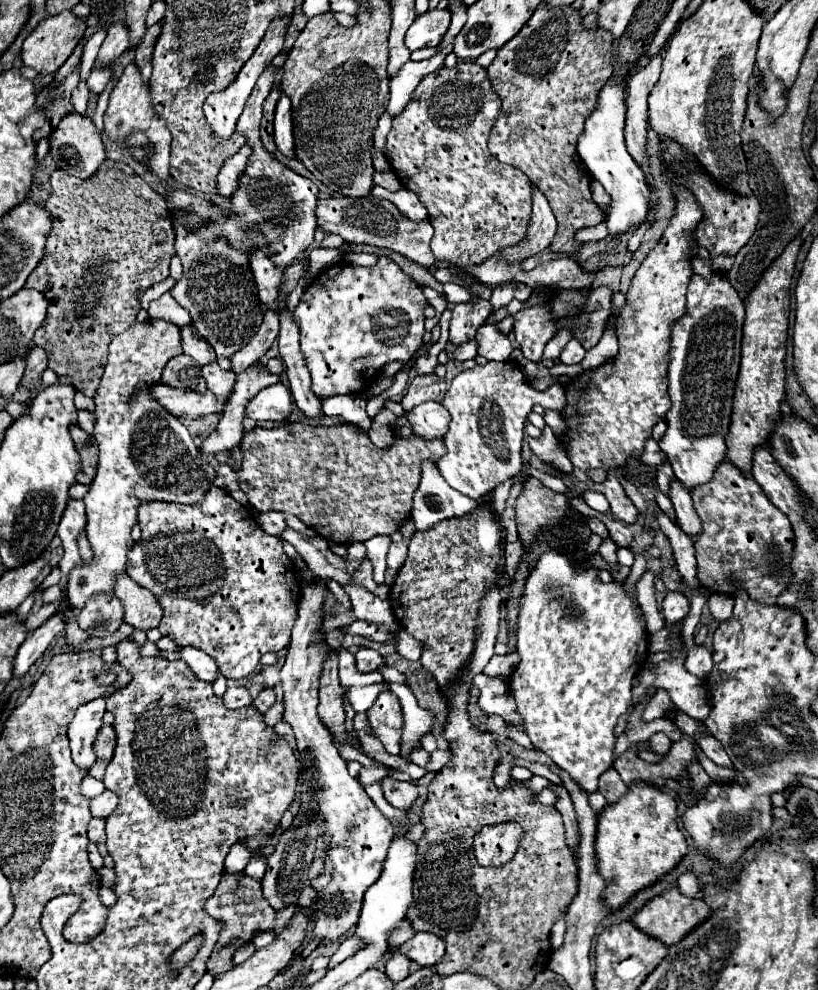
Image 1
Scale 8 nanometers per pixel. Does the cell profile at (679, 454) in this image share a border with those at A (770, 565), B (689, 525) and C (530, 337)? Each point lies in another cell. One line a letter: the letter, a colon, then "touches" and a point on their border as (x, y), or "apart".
A: touches (710, 479)
B: touches (681, 482)
C: apart

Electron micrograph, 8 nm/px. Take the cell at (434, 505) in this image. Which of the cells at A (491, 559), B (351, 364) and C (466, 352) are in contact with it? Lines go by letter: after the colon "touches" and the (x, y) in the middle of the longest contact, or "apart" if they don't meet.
A: touches (441, 521)
B: apart
C: apart

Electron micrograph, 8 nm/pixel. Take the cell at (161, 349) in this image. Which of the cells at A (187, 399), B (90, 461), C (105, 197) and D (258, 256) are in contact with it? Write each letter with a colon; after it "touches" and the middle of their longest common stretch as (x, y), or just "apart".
A: touches (162, 405)
B: touches (97, 458)
C: touches (107, 357)
D: apart

